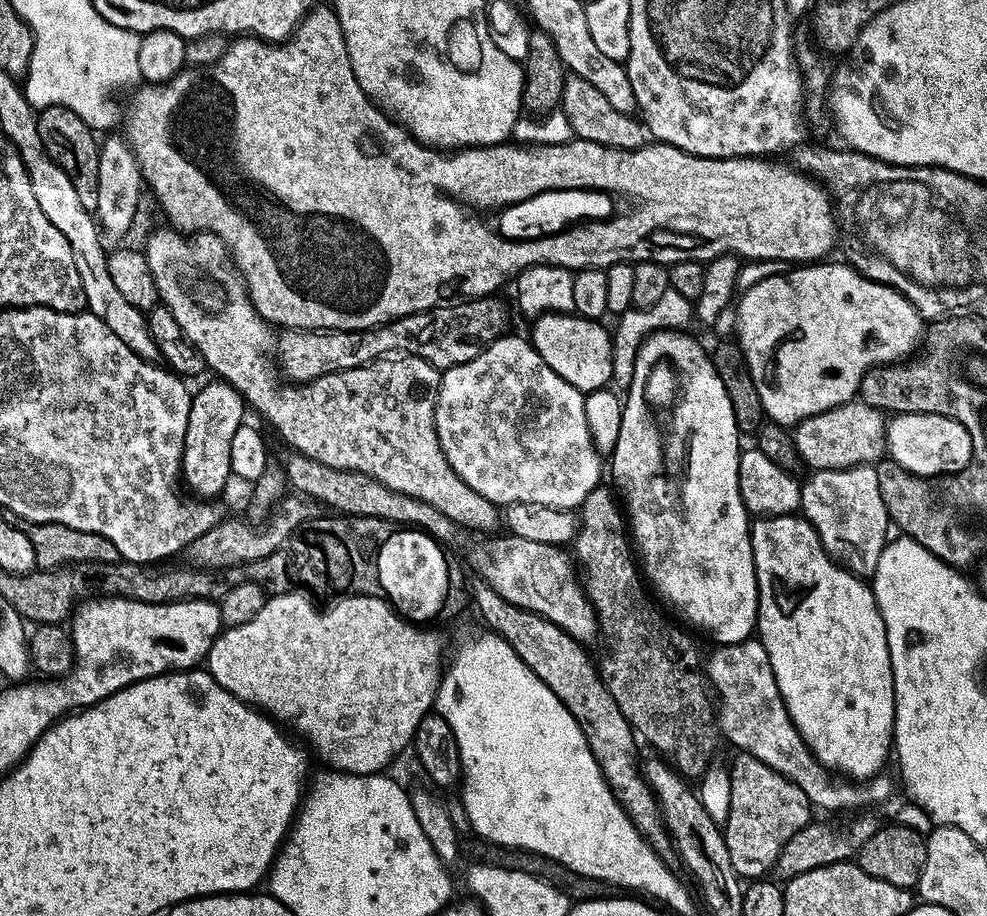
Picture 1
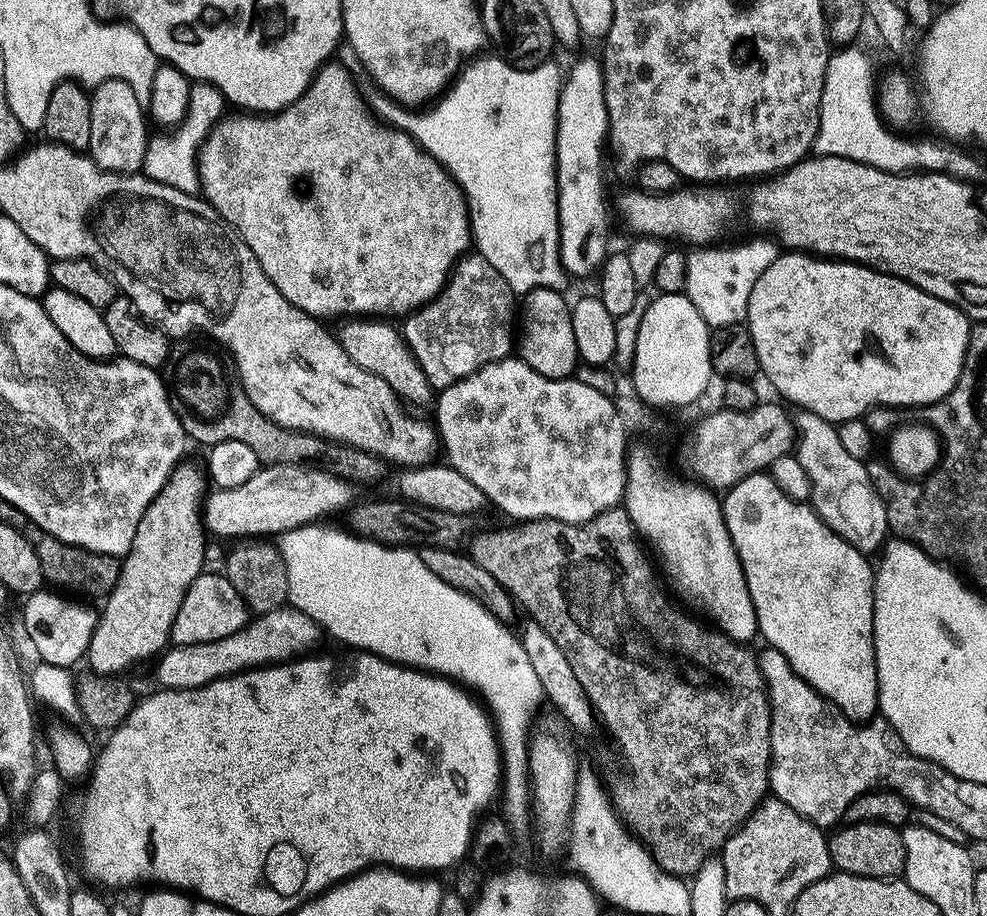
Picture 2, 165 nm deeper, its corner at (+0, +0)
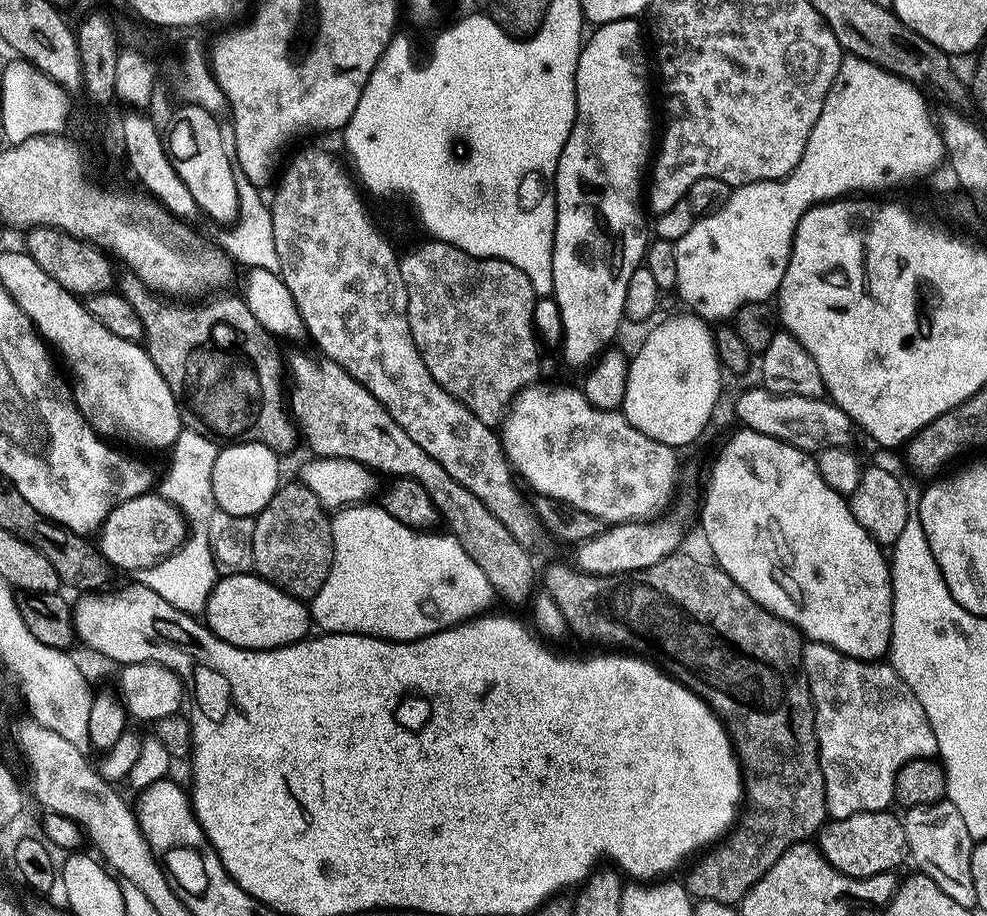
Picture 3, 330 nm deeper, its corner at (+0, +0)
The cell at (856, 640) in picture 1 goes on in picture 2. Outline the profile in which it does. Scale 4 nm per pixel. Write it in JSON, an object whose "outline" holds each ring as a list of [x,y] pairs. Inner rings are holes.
{"outline":[[[761,474],[743,480],[738,487],[727,493],[722,500],[726,526],[730,530],[730,538],[736,547],[738,558],[742,562],[742,570],[750,586],[750,598],[756,607],[759,635],[768,639],[767,643],[777,648],[794,666],[794,670],[820,696],[824,696],[838,710],[847,714],[853,722],[867,722],[877,715],[880,706],[880,683],[878,682],[878,666],[876,665],[876,586],[874,583],[874,568],[868,565],[869,557],[860,552],[853,544],[848,544],[836,532],[829,530],[820,519],[819,514],[807,503],[792,500],[772,480],[771,475]]]}

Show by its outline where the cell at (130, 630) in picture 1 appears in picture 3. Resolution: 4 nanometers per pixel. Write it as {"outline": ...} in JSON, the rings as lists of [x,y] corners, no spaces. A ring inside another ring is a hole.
{"outline":[[[255,574],[225,575],[208,600],[206,617],[211,635],[234,648],[251,652],[272,652],[309,639],[310,612],[301,601],[275,588]]]}

